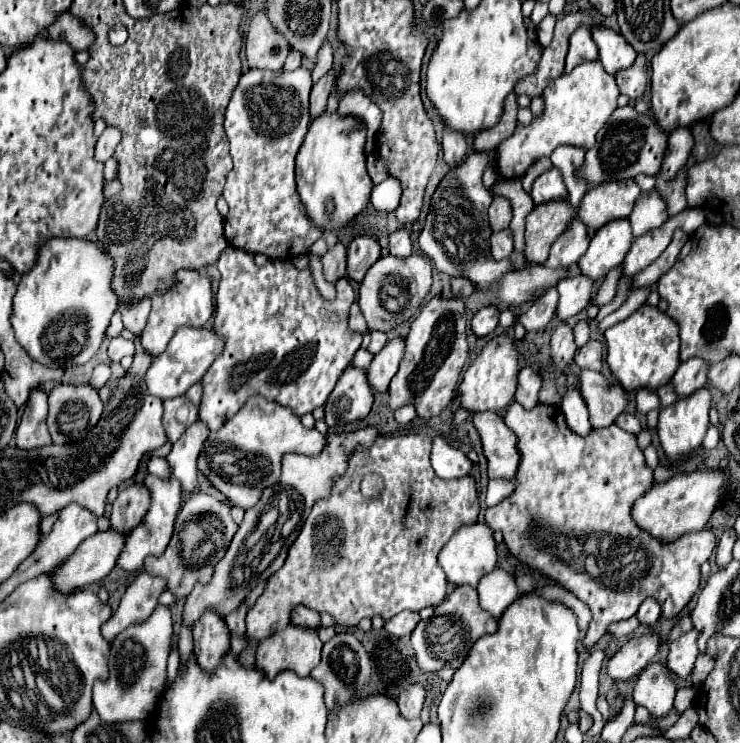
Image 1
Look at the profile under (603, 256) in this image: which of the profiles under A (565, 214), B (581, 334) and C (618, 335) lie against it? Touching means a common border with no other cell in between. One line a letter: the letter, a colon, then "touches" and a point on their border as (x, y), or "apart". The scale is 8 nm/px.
A: apart
B: apart
C: apart

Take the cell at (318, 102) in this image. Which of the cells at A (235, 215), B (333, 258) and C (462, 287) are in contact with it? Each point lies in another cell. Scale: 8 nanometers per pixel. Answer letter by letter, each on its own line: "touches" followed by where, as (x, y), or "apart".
A: touches (308, 101)
B: apart
C: apart

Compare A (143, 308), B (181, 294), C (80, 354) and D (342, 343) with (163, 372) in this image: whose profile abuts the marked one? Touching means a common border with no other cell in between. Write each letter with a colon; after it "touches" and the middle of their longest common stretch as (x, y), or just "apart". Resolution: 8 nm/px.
A: apart
B: touches (174, 336)
C: apart
D: touches (218, 356)

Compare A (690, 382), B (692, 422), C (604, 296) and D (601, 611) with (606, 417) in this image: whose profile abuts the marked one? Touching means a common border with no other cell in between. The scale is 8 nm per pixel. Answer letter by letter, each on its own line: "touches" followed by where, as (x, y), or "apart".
A: apart
B: apart
C: apart
D: touches (604, 427)

